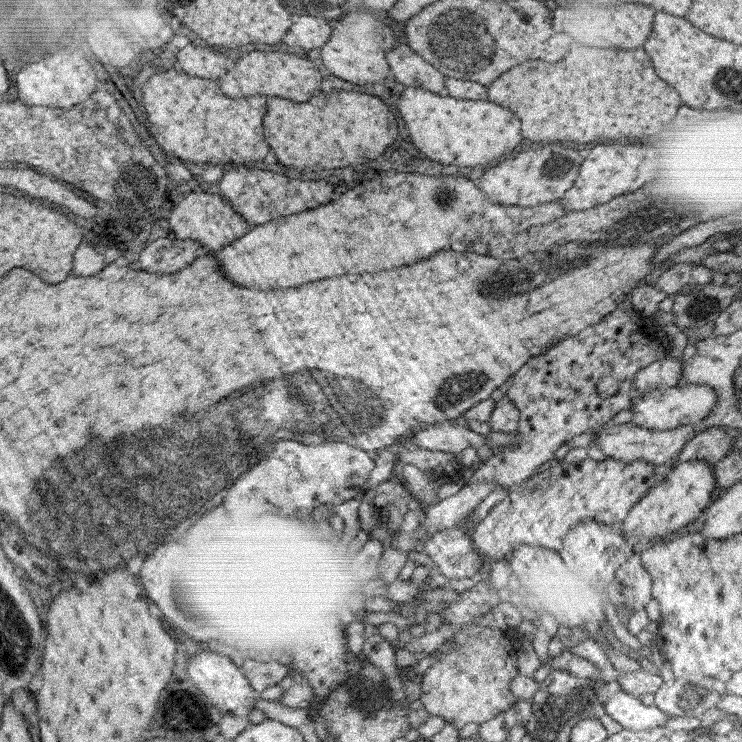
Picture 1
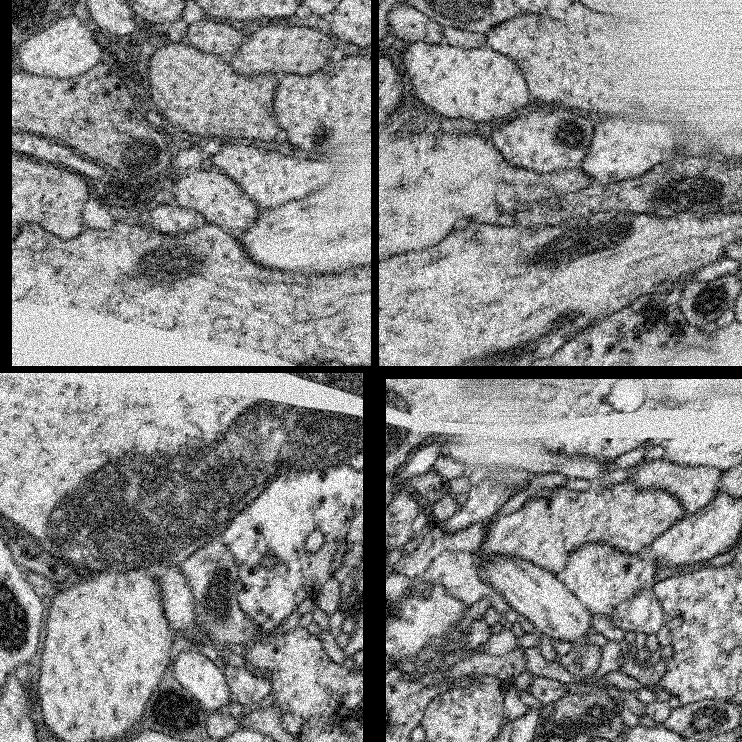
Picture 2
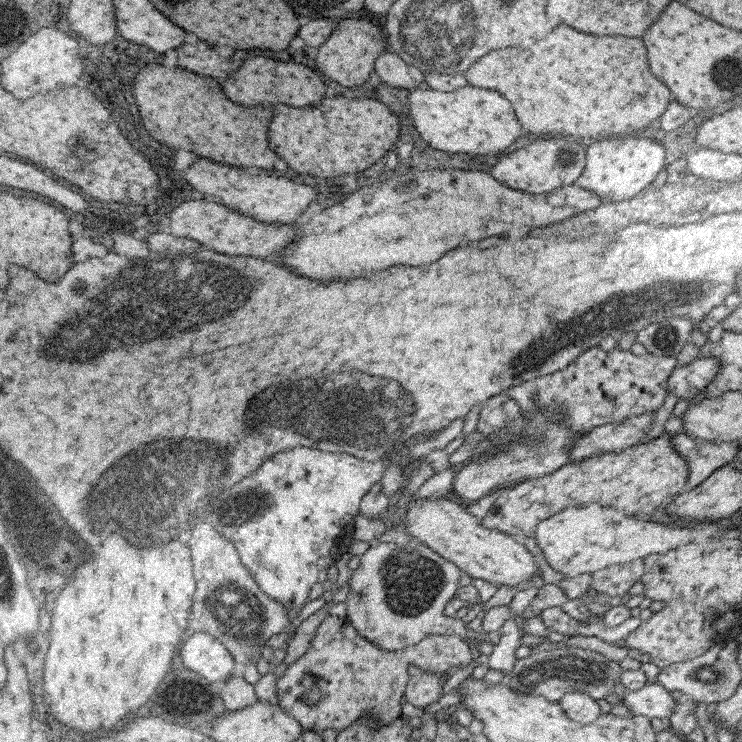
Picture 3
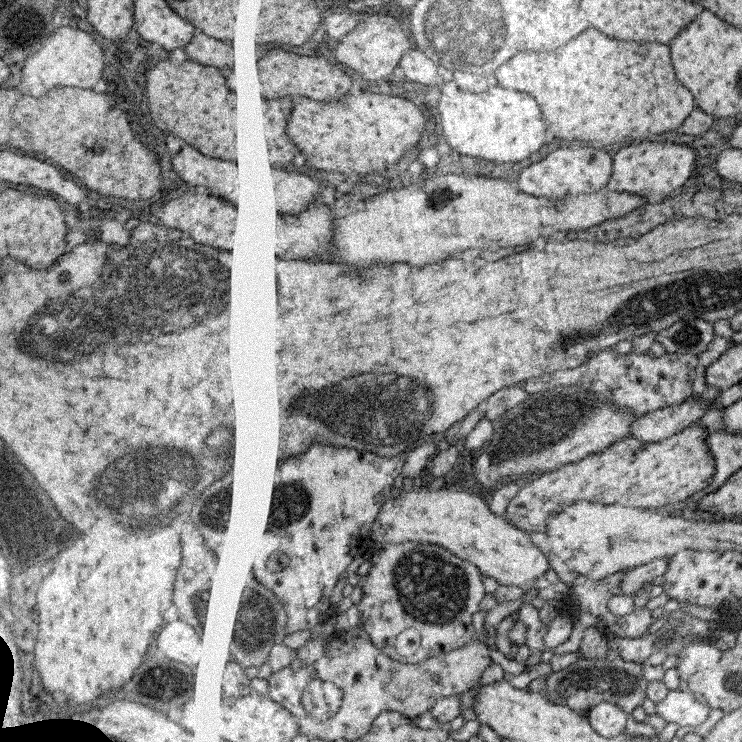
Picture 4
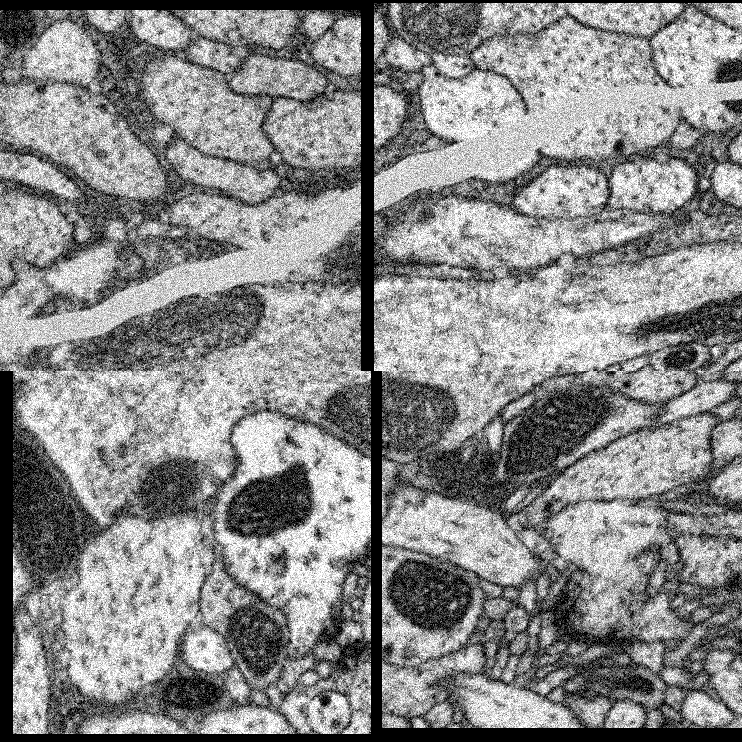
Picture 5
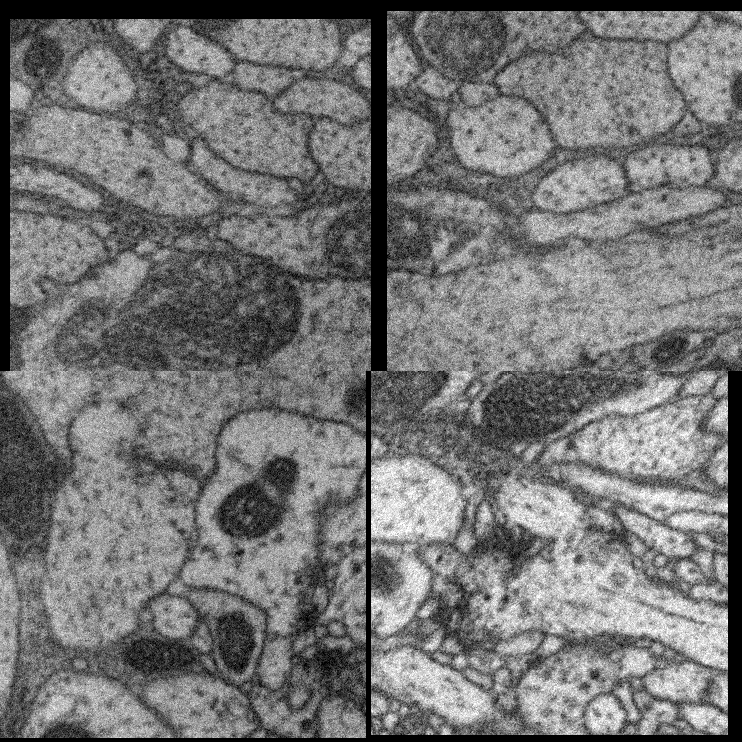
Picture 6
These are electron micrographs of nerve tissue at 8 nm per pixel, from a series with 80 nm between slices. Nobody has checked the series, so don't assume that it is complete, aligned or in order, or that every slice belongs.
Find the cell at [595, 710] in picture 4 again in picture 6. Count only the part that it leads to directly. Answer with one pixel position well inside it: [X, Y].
[604, 718]

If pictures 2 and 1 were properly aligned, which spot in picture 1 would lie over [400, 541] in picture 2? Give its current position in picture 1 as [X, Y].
[395, 516]

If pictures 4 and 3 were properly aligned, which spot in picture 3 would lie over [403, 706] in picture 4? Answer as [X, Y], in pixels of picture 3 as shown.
[381, 697]

